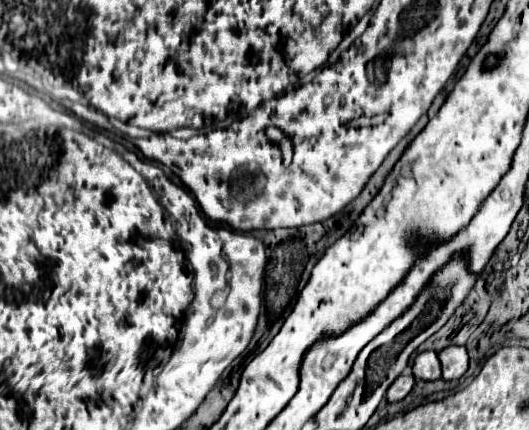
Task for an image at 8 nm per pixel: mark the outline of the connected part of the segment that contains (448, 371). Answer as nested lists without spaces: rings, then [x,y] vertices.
[[[450,345],[438,353],[442,363],[442,379],[456,381],[460,379],[468,369],[468,353],[464,347]]]

